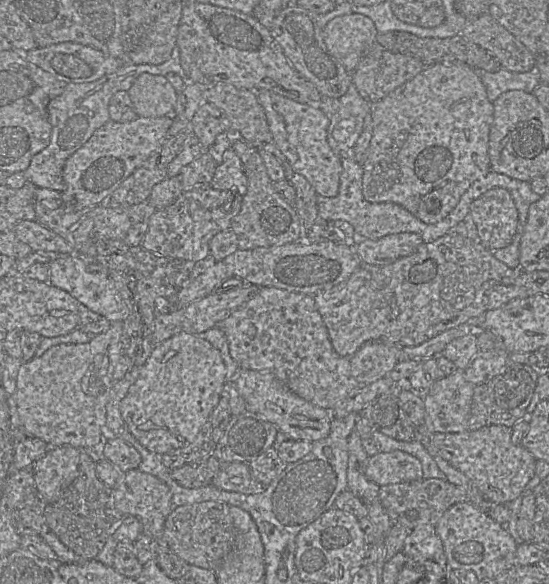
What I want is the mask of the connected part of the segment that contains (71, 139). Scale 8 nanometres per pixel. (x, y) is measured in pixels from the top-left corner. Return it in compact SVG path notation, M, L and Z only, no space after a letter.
M176 44L170 57L161 64L133 64L125 61L117 71L95 81L66 84L63 92L52 98L47 105L48 119L52 126L51 140L46 148L32 157L24 171L27 183L62 192L65 188L62 171L66 160L82 147L99 127L110 120L108 105L111 97L118 91L128 91L134 80L144 72L163 76L174 72L185 80L185 85L190 82L180 65L179 47Z

